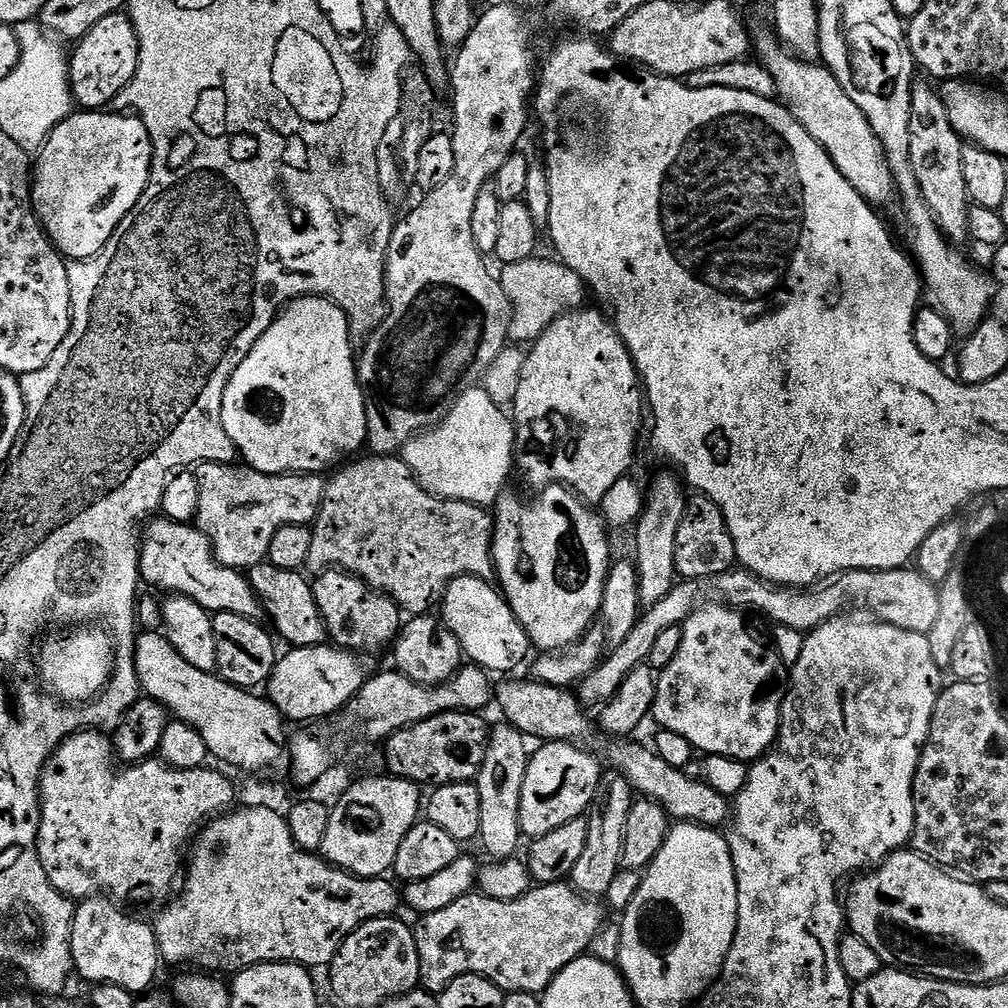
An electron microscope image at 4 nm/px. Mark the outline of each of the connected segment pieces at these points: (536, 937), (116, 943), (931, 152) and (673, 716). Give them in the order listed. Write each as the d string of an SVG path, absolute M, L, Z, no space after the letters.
M561 882L558 884L542 884L528 889L528 893L513 900L495 900L483 894L469 894L458 898L458 902L450 902L446 910L427 913L420 925L415 925L416 941L418 942L418 958L420 959L420 984L427 992L439 994L444 991L445 986L454 978L459 976L485 976L490 982L499 986L505 994L510 992L534 992L543 994L550 986L550 982L570 962L574 962L579 956L585 955L589 949L592 939L606 923L606 908L599 899L583 896L572 887L571 883Z
M104 894L89 896L75 905L72 967L77 977L89 980L89 985L113 984L133 994L144 994L155 982L156 971L162 968L156 933L151 923L143 924L119 907L123 908Z
M913 83L910 98L910 166L914 166L918 190L926 206L934 214L936 227L953 244L960 246L963 245L963 240L969 239L970 201L966 190L966 178L962 175L962 150L966 144L954 130L939 91L931 83L920 83Z
M719 602L701 603L688 615L688 619L684 621L682 627L682 646L678 646L678 655L674 657L674 662L670 662L670 666L666 666L663 672L656 676L656 697L652 703L650 713L651 719L660 723L659 727L665 732L673 732L674 734L682 734L682 738L686 738L686 742L690 742L693 749L697 753L713 756L714 754L722 754L726 758L734 758L745 762L755 762L768 751L775 743L776 731L780 728L780 704L784 701L784 692L782 691L782 676L780 680L780 672L782 673L782 665L780 663L780 655L776 652L776 646L773 637L764 628L759 628L756 624L747 624L744 621L745 613L735 608L730 608L726 604Z

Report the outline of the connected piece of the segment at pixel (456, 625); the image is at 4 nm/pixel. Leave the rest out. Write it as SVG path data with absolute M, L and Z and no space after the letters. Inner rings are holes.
M462 575L452 579L440 599L443 624L459 640L461 653L475 667L490 674L498 672L501 676L513 673L531 651L531 640L517 616L510 610L508 601L491 581L477 576Z

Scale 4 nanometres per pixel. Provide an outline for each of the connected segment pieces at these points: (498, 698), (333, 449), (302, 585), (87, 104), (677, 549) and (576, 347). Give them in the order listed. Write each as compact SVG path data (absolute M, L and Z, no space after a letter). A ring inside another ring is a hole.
M508 678L504 681L505 684L496 684L494 688L494 704L497 704L498 707L501 708L502 711L504 711L503 719L507 721L507 723L512 724L517 728L517 730L520 731L521 734L524 735L525 738L531 738L533 741L536 739L536 742L551 742L554 740L565 740L568 744L575 744L577 746L583 745L585 742L583 740L588 740L592 736L592 724L594 728L594 720L592 717L592 720L590 717L587 716L585 705L581 704L574 696L571 691L567 688L555 688L554 686L550 686L549 684L542 684L539 680L535 678L527 678L528 680L510 680L514 678Z
M300 296L298 299L290 300L284 305L282 311L272 321L271 326L262 334L262 338L258 338L258 342L250 350L250 354L246 354L244 361L234 370L234 374L224 391L222 422L224 423L226 434L234 442L234 446L237 453L242 457L243 463L247 464L249 468L257 468L259 472L265 472L271 476L324 474L333 466L339 465L345 458L359 453L361 451L361 449L359 450L360 447L362 449L365 447L368 433L368 404L364 400L364 392L360 388L360 379L356 377L358 360L354 352L352 356L352 351L354 351L354 345L352 333L348 326L348 316L333 300L322 296Z
M267 562L254 566L247 573L248 583L252 585L256 597L260 599L263 615L272 619L271 627L275 635L281 641L284 639L285 645L294 648L318 646L326 640L324 619L317 608L309 577L300 575L304 574L299 571L282 570Z
M127 11L115 12L102 22L98 22L85 36L81 36L75 45L76 53L71 53L68 65L68 84L72 88L72 99L81 109L104 110L108 104L119 97L120 91L134 78L138 70L138 58L140 57L140 39L132 25L132 17Z
M689 495L684 505L682 523L678 525L678 538L674 538L674 566L677 577L704 582L713 576L733 571L737 564L734 538L726 526L722 510L709 496Z
M577 307L571 312L564 312L544 333L527 349L522 366L522 374L518 382L516 399L510 405L516 429L516 451L514 464L517 469L524 471L524 476L533 484L533 489L540 490L550 484L562 484L565 488L576 493L581 500L596 506L603 501L605 494L614 486L614 482L625 479L629 475L628 467L632 464L632 454L636 450L636 431L640 428L640 408L642 412L642 385L624 340L616 330L616 325L607 315L595 312L592 308Z

